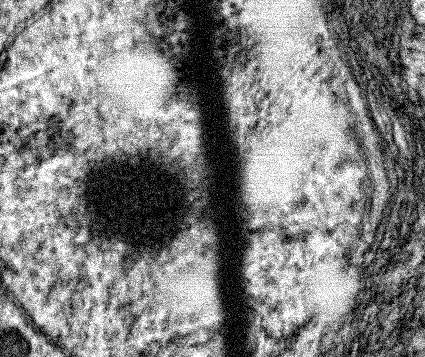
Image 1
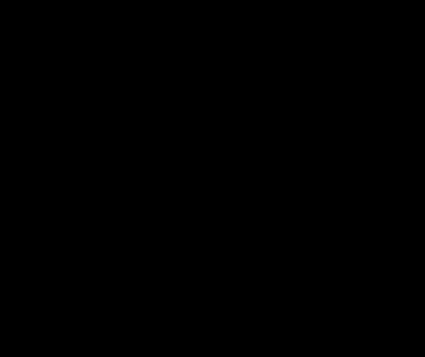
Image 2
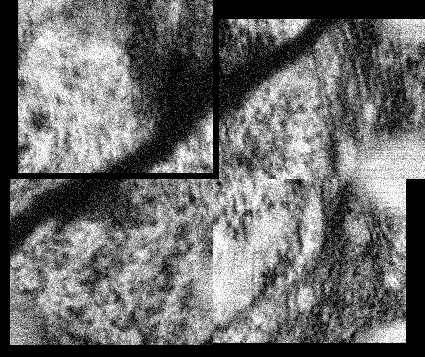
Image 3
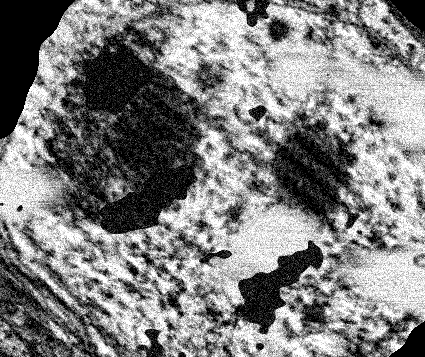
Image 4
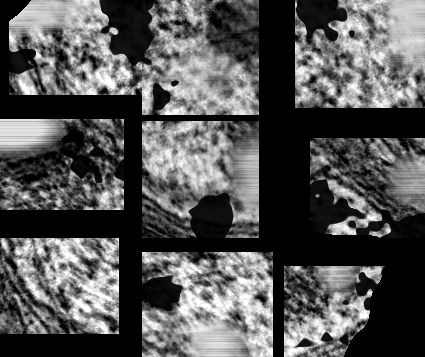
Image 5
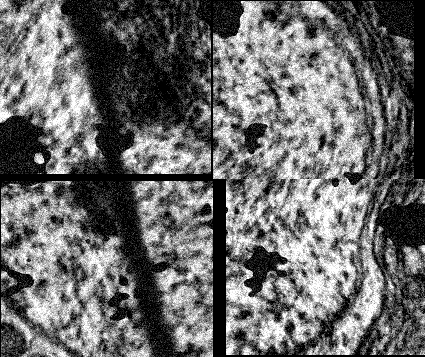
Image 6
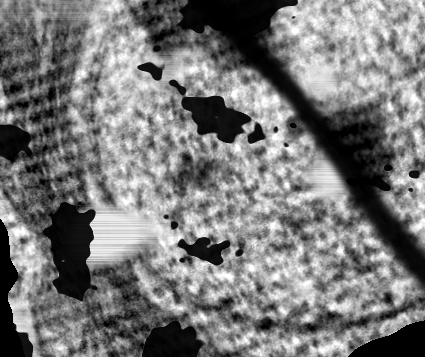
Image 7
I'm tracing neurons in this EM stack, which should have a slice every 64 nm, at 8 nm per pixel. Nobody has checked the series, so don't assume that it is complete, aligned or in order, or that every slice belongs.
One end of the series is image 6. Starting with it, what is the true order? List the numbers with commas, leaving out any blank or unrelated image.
6, 1, 7, 3, 4, 5

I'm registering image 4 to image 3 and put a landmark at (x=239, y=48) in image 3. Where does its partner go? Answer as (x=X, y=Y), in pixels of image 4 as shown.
(x=62, y=156)

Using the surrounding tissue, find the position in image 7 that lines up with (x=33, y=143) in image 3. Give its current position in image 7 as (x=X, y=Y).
(x=415, y=27)

